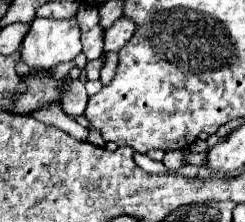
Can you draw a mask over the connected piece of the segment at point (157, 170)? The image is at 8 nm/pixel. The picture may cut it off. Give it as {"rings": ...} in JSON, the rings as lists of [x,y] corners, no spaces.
{"rings":[[[133,154],[133,160],[135,160],[135,164],[139,166],[139,168],[143,168],[145,172],[149,172],[149,174],[165,174],[165,172],[171,172],[171,170],[167,170],[161,162],[155,162],[155,160],[151,160],[149,156],[145,156],[145,154]]]}

